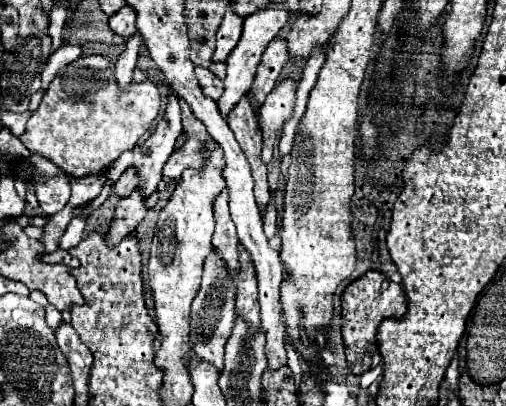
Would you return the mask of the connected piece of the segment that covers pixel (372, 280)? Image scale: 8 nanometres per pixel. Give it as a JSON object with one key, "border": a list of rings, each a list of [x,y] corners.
{"border":[[[368,271],[352,281],[342,293],[342,337],[348,367],[354,375],[362,375],[380,363],[376,333],[382,319],[402,317],[406,313],[406,293],[400,283],[390,281],[382,271]]]}

